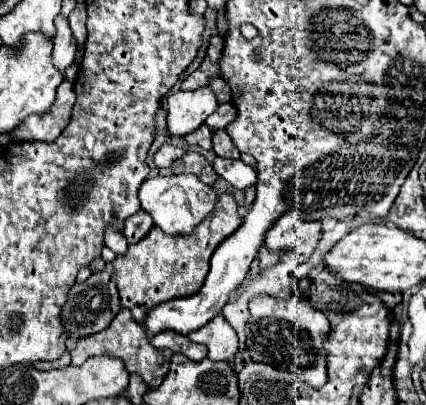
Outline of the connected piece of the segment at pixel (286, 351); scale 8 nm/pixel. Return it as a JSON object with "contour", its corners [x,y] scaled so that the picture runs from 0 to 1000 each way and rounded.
{"contour":[[[692,721],[683,736],[603,731],[585,746],[589,785],[575,805],[580,864],[594,894],[622,894],[655,914],[707,923],[711,938],[739,958],[768,943],[768,879],[758,844],[772,825],[772,790],[758,770],[735,760],[725,741]]]}

